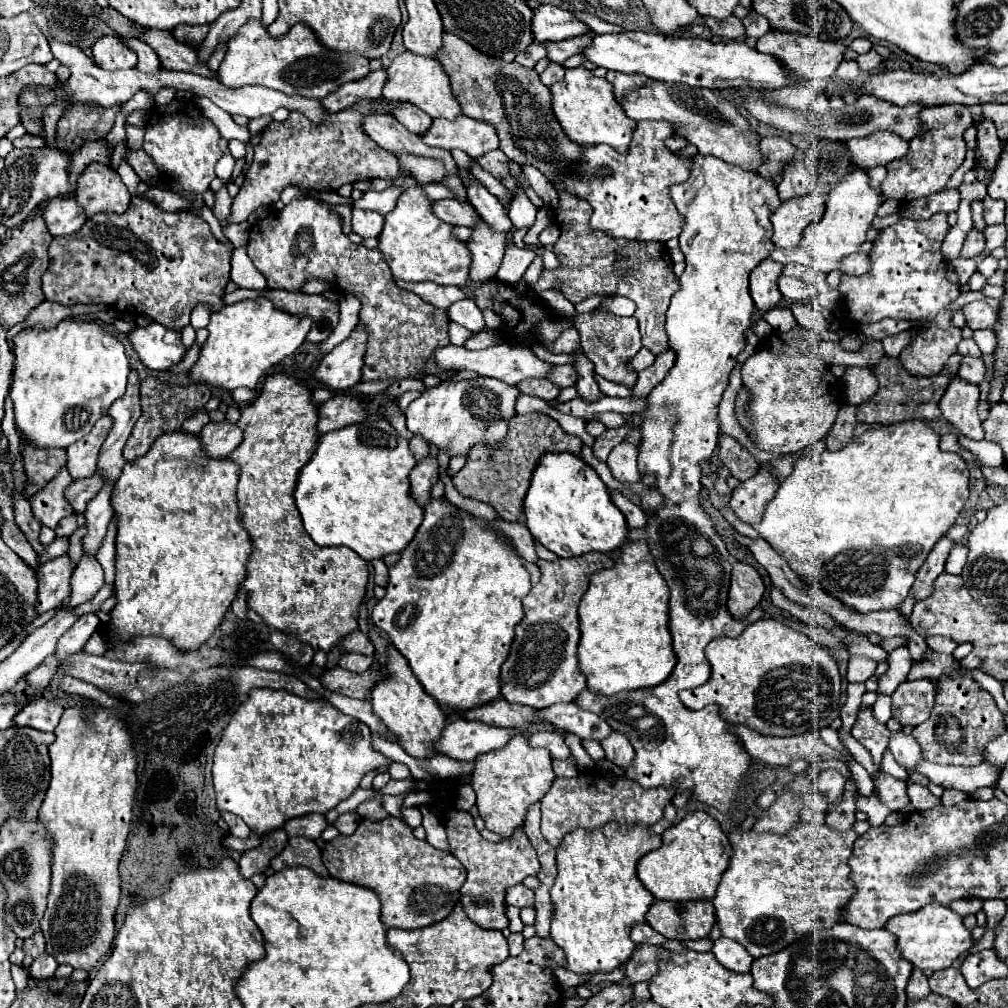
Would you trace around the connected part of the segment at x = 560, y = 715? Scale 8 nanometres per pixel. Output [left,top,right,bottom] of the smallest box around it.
[536,704,612,740]

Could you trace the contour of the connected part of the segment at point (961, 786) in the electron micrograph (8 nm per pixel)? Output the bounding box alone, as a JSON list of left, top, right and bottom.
[916,760,998,794]

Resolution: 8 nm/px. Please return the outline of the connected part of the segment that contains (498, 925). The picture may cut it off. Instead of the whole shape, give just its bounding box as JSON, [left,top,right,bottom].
[430,780,540,930]

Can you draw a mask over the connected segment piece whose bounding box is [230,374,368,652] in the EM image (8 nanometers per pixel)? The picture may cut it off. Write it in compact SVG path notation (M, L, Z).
M270 374L262 386L260 396L246 408L242 408L238 426L244 430L244 440L230 454L230 458L240 464L240 518L244 520L242 526L250 532L254 542L254 552L248 564L248 576L244 580L248 608L258 612L268 626L280 632L293 634L298 640L310 644L312 648L328 652L344 636L358 630L358 610L366 594L368 566L356 552L352 552L346 546L318 546L304 532L300 512L296 512L292 492L296 488L296 476L300 474L300 468L312 458L318 446L320 432L316 424L318 404L312 402L312 392L306 386L302 386L294 376Z

